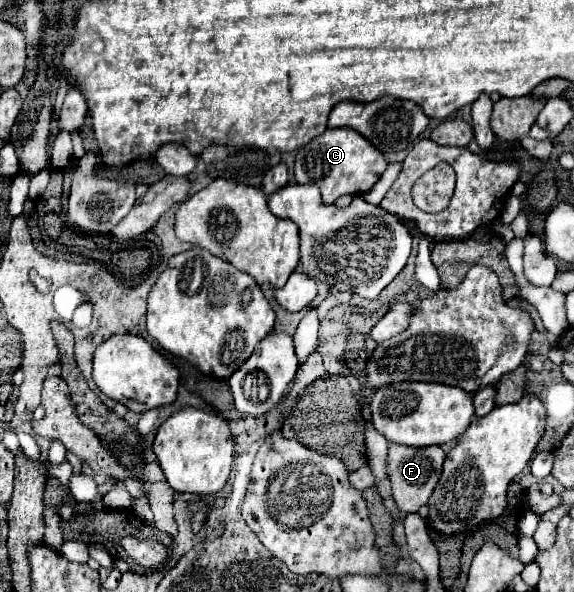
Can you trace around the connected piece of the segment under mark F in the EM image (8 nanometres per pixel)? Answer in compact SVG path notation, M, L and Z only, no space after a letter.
M389 445L389 457L387 457L387 473L393 487L395 503L401 509L401 515L417 513L421 505L427 503L427 499L433 493L433 487L437 487L437 479L441 477L445 461L445 451L437 445L431 447L407 447L407 445Z

